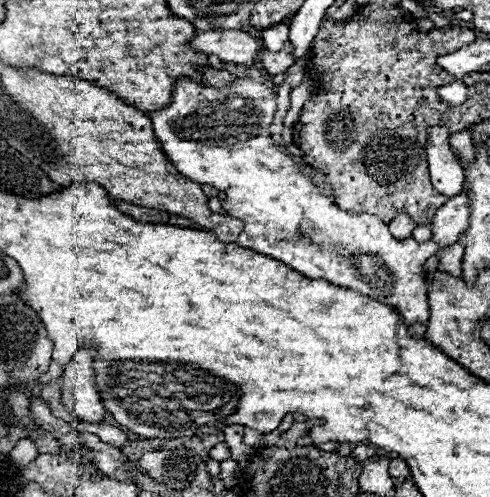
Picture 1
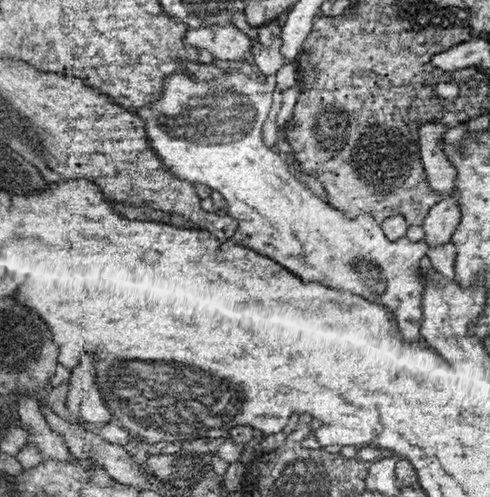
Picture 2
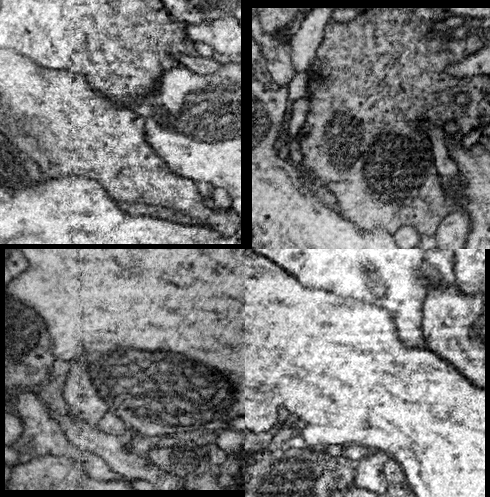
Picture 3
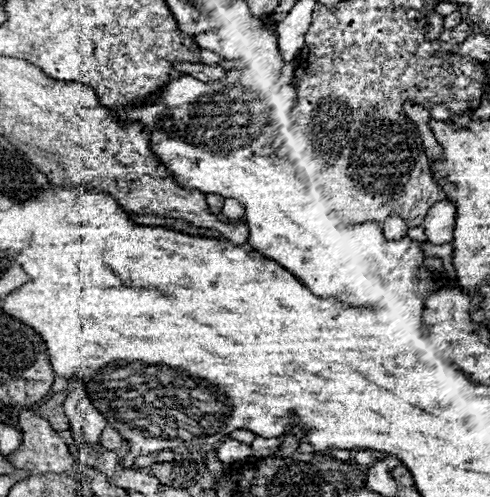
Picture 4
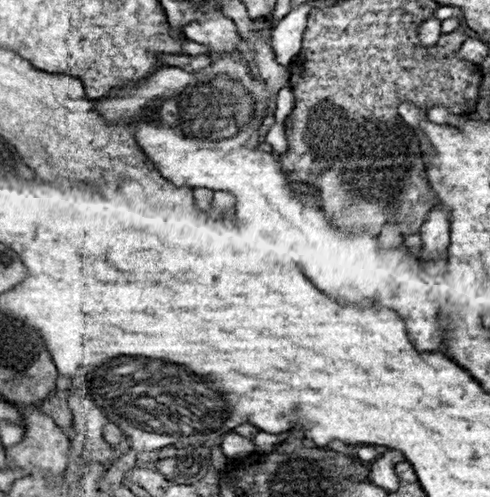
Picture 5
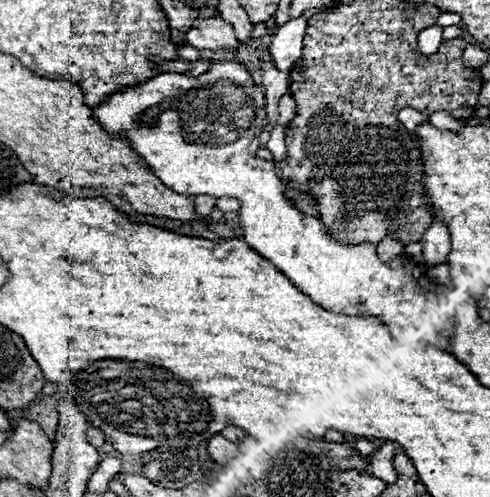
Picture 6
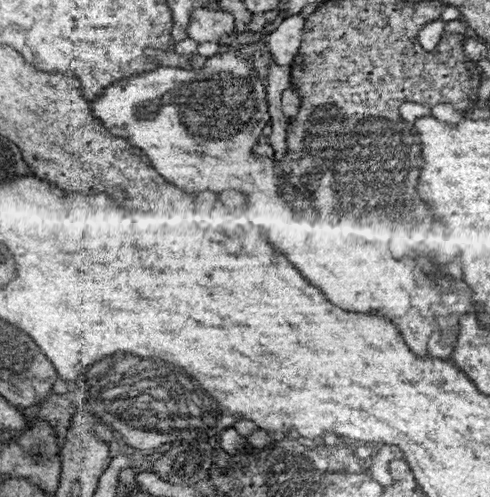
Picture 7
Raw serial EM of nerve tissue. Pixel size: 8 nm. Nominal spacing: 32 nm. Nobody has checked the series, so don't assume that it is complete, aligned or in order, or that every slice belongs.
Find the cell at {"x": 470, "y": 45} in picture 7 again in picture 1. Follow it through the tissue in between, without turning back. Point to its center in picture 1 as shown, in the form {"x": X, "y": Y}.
{"x": 482, "y": 55}

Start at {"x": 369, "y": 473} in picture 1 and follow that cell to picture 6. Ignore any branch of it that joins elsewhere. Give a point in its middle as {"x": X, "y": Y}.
{"x": 382, "y": 462}

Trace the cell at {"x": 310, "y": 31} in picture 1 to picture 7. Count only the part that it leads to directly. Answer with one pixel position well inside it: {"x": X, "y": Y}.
{"x": 283, "y": 45}

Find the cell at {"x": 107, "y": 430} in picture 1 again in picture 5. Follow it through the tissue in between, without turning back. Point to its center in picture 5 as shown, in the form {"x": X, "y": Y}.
{"x": 114, "y": 435}

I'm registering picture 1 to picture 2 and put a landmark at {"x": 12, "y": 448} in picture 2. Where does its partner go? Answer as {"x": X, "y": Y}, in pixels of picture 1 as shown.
{"x": 6, "y": 447}

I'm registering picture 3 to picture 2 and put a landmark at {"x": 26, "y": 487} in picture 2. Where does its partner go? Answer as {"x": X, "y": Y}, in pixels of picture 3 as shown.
{"x": 24, "y": 478}

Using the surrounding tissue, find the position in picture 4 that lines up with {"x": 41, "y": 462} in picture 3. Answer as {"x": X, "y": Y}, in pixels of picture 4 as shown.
{"x": 41, "y": 476}

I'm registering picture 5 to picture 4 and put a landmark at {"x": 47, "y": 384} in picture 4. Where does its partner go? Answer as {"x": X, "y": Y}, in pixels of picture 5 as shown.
{"x": 51, "y": 380}

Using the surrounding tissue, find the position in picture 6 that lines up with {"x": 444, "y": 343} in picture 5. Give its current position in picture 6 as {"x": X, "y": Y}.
{"x": 440, "y": 333}

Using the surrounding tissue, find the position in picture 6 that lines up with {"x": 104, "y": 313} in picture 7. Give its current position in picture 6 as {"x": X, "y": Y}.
{"x": 92, "y": 317}

